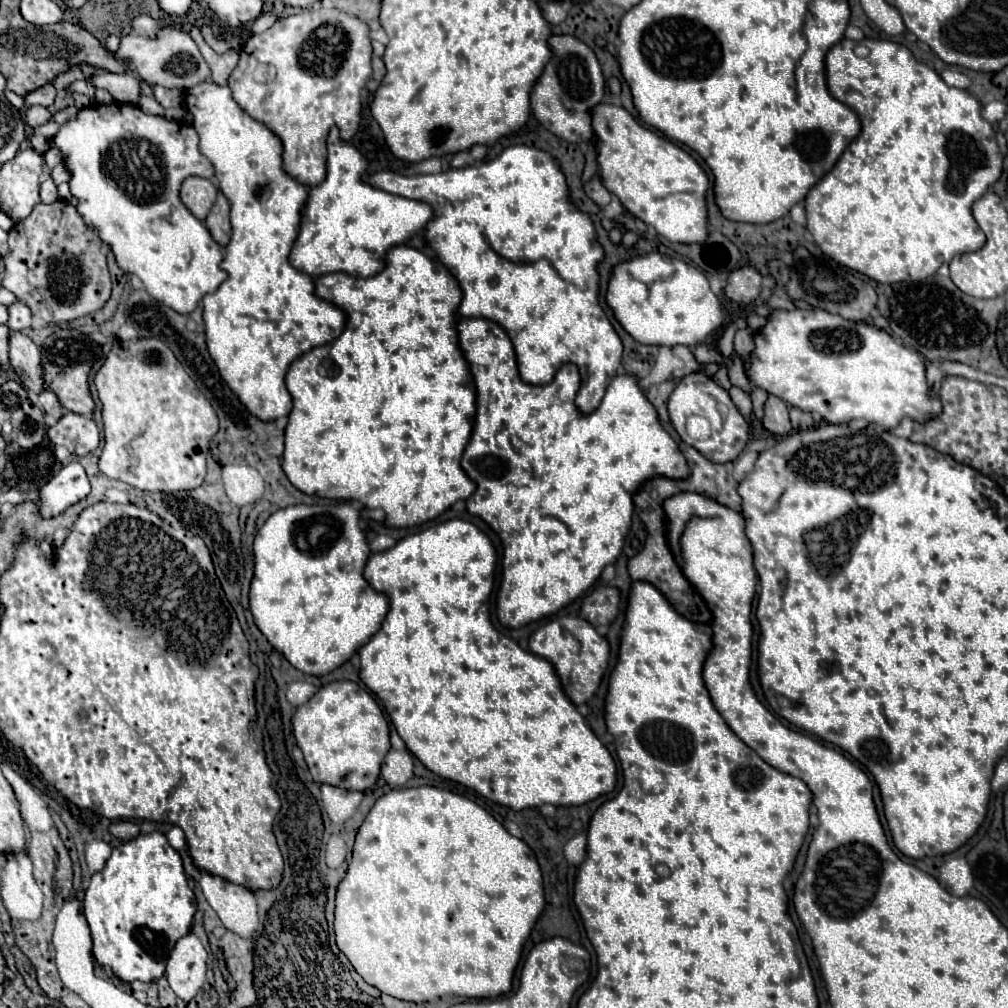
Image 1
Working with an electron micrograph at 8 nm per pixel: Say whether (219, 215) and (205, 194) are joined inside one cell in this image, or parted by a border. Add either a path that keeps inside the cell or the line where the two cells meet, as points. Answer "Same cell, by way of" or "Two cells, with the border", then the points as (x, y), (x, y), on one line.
Two cells, with the border (203, 222), (204, 219), (206, 219), (206, 217), (208, 216), (208, 213), (211, 211), (213, 204), (215, 203), (218, 190)

